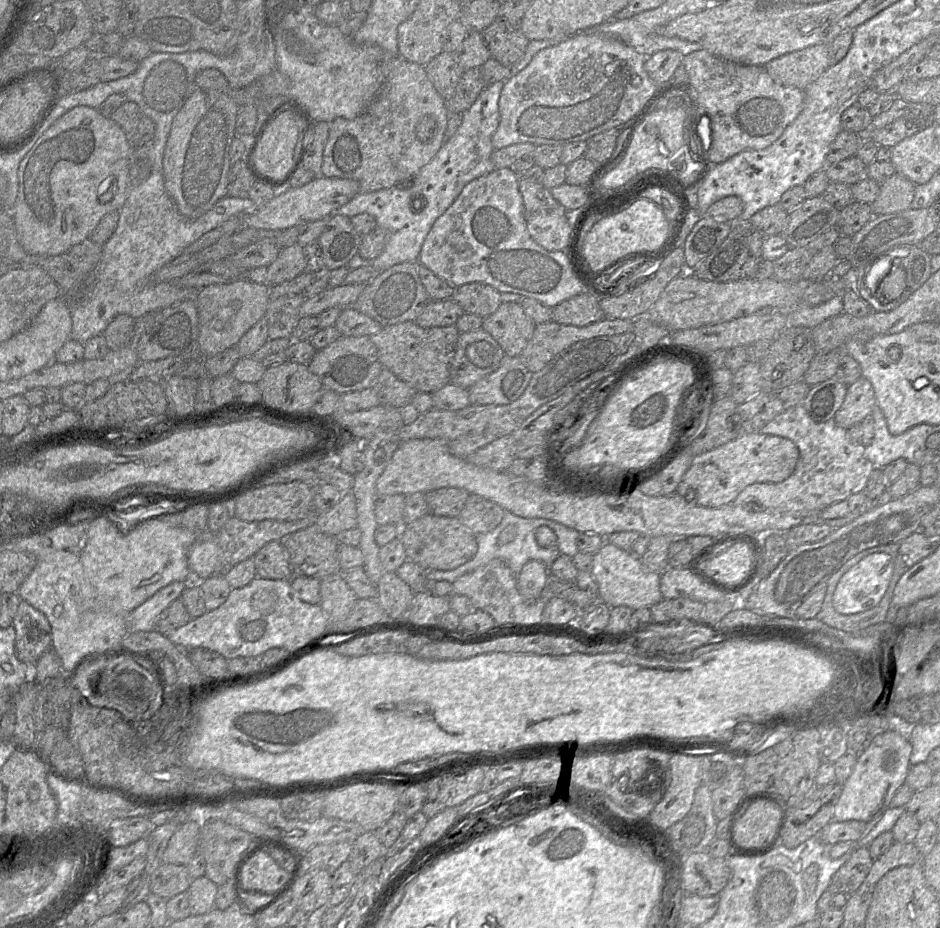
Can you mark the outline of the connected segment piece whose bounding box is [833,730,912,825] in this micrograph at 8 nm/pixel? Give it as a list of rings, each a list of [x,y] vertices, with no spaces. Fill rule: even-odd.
[[[894,730],[877,735],[869,747],[857,757],[851,775],[841,787],[841,794],[834,807],[833,821],[857,820],[873,825],[889,808],[889,803],[897,789],[906,780],[911,767],[910,741]]]

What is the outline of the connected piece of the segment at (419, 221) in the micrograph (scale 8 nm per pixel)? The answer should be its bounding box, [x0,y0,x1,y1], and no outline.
[336,81,505,274]

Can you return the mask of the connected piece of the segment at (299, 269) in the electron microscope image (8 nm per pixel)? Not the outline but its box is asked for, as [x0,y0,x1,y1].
[267,244,306,285]

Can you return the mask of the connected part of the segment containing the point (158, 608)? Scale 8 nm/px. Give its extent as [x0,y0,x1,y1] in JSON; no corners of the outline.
[128,582,188,631]

